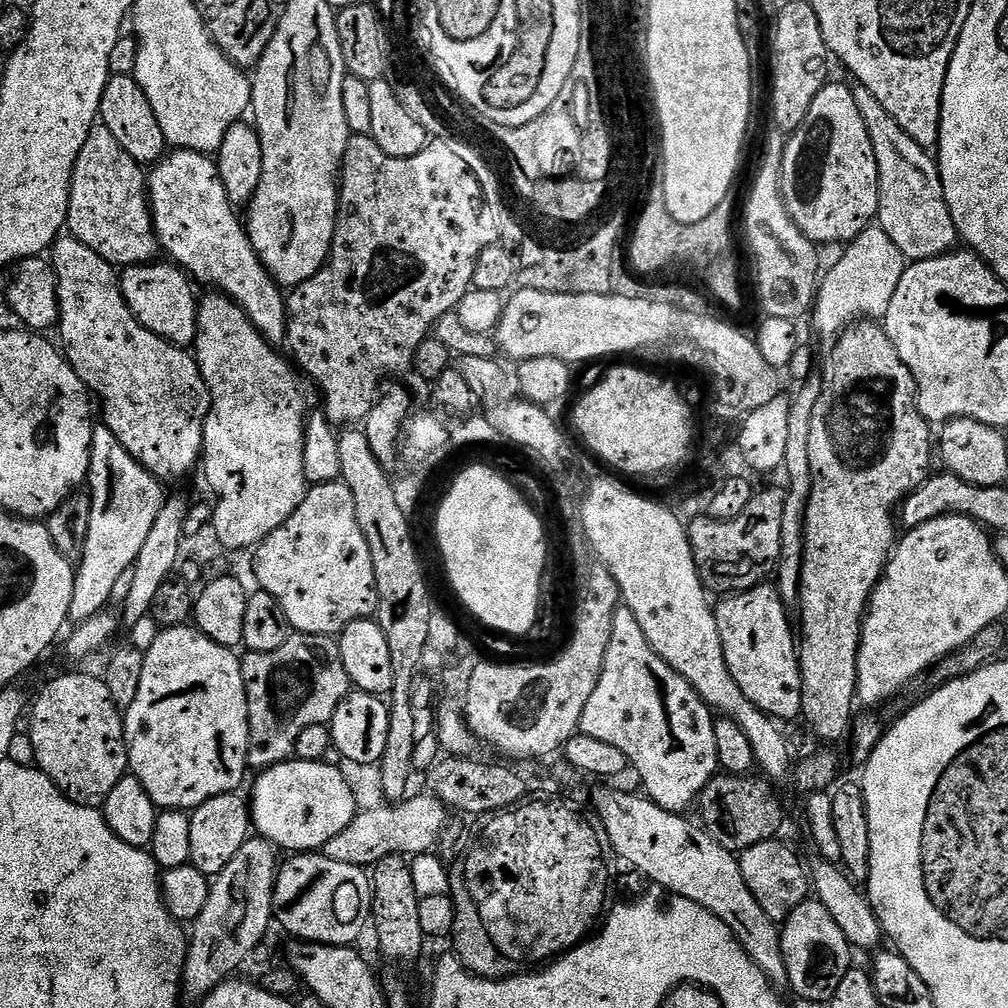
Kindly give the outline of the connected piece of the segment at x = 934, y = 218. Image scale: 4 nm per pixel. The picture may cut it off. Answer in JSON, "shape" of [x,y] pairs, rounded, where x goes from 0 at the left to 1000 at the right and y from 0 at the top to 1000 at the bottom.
{"shape":[[[849,85],[845,87],[847,101],[851,101],[851,110],[855,112],[855,117],[859,121],[859,129],[863,133],[863,145],[867,145],[867,157],[871,161],[871,208],[869,218],[871,224],[879,232],[883,232],[887,244],[895,248],[898,259],[908,260],[919,256],[931,256],[938,254],[949,245],[950,235],[946,216],[942,216],[942,204],[938,204],[938,192],[933,180],[933,165],[927,158],[926,152],[920,147],[911,145],[883,112],[872,103],[871,97],[863,93],[863,89]]]}

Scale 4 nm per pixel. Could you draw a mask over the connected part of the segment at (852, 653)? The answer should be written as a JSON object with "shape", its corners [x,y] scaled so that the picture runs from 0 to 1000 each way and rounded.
{"shape":[[[850,319],[843,325],[838,325],[833,330],[829,341],[825,345],[825,350],[821,353],[821,362],[815,365],[817,371],[817,386],[815,387],[815,395],[812,395],[812,403],[808,403],[808,415],[804,415],[804,470],[806,471],[806,485],[804,486],[804,494],[800,502],[800,518],[798,519],[798,557],[796,558],[796,577],[794,578],[794,598],[792,600],[792,608],[794,607],[794,619],[792,615],[792,650],[794,653],[794,668],[796,669],[796,700],[794,701],[796,707],[796,714],[806,721],[806,726],[813,734],[833,734],[842,729],[845,725],[845,716],[847,713],[847,705],[845,701],[850,701],[851,695],[849,693],[849,677],[851,675],[851,645],[853,644],[853,626],[857,620],[857,608],[861,601],[861,595],[865,591],[866,585],[869,583],[869,578],[877,571],[881,563],[881,556],[884,554],[885,549],[891,539],[891,516],[887,509],[890,507],[891,501],[897,497],[901,491],[907,486],[911,486],[922,474],[925,464],[925,452],[927,456],[927,429],[923,424],[917,412],[913,410],[912,403],[909,402],[909,380],[903,371],[903,367],[899,363],[899,359],[895,359],[895,355],[891,355],[891,347],[887,347],[887,343],[883,339],[883,335],[878,331],[876,324],[869,319]]]}

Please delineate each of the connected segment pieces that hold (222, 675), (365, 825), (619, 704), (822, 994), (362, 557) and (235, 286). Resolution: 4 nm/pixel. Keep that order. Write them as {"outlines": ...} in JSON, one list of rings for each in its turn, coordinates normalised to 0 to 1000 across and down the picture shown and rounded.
{"outlines":[[[[194,621],[164,622],[157,627],[159,628],[152,633],[151,640],[143,647],[141,678],[137,681],[137,692],[133,692],[133,696],[129,696],[129,700],[121,710],[123,735],[127,745],[127,761],[130,769],[135,770],[137,776],[141,776],[145,788],[149,788],[156,803],[189,804],[200,800],[200,796],[204,796],[208,792],[225,786],[234,786],[237,778],[242,774],[242,769],[247,769],[248,766],[246,761],[246,697],[244,696],[244,681],[238,664],[239,652],[231,644],[210,636]]],[[[409,788],[396,796],[381,796],[378,799],[378,802],[354,805],[347,819],[343,819],[339,827],[331,827],[331,831],[321,837],[319,847],[331,855],[343,855],[347,859],[364,862],[384,849],[400,847],[410,851],[428,846],[436,838],[437,829],[444,818],[446,806],[434,790]]],[[[618,601],[612,603],[609,609],[609,621],[605,621],[605,641],[601,641],[601,657],[597,657],[593,681],[589,681],[589,688],[585,688],[581,704],[577,704],[573,726],[577,730],[593,732],[605,740],[613,740],[613,744],[621,748],[626,765],[635,769],[642,793],[663,806],[675,808],[680,805],[678,802],[686,798],[688,801],[714,762],[706,703],[687,684],[685,677],[670,667],[650,647],[645,637],[641,637],[641,629],[637,629],[637,621],[633,621],[629,605]]],[[[809,891],[797,893],[776,914],[774,934],[782,967],[781,979],[787,980],[796,991],[807,992],[810,996],[816,992],[817,995],[824,993],[835,970],[839,970],[841,961],[846,959],[847,941],[841,936],[839,927],[835,927],[831,915],[827,915],[823,903],[819,903],[819,899],[815,899],[815,895]]],[[[340,478],[309,481],[296,506],[292,506],[276,526],[254,541],[252,551],[250,563],[258,578],[255,579],[257,586],[276,593],[276,601],[280,601],[280,609],[284,609],[291,628],[333,633],[339,624],[347,621],[347,617],[372,612],[375,585],[371,558],[367,554],[367,542],[363,542],[359,522],[355,522],[355,510],[351,510],[351,490],[347,490]]],[[[171,149],[168,150],[166,154],[164,154],[163,157],[146,172],[145,178],[147,180],[147,200],[151,204],[151,223],[155,225],[155,237],[158,245],[162,247],[162,249],[163,246],[167,249],[166,257],[170,259],[170,261],[182,266],[191,279],[197,280],[197,278],[199,278],[200,281],[207,282],[205,284],[207,287],[221,290],[223,294],[227,294],[227,296],[229,296],[229,298],[231,298],[234,303],[246,313],[248,319],[252,319],[252,323],[263,335],[266,336],[267,341],[271,343],[277,342],[277,337],[279,340],[284,334],[286,300],[283,287],[274,281],[274,278],[266,271],[266,265],[256,256],[254,249],[246,236],[246,229],[240,221],[239,215],[238,218],[234,215],[235,207],[226,199],[226,193],[220,185],[218,174],[214,168],[213,158],[211,158],[209,154],[200,151],[181,151],[178,149]]]]}

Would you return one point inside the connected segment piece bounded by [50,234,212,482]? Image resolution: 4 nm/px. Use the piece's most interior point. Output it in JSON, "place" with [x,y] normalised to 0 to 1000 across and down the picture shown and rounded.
{"place":[154,399]}

